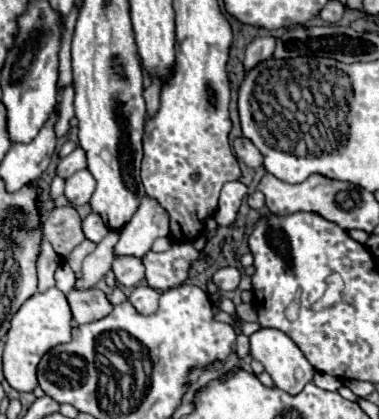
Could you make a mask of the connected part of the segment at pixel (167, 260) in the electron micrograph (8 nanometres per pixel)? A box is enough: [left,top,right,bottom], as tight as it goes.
[142,242,200,290]

